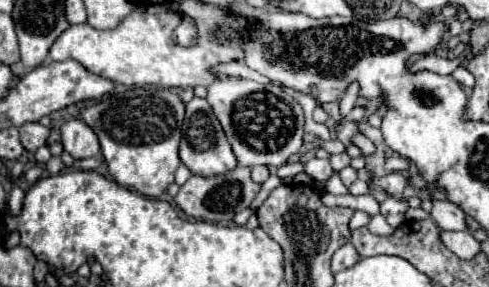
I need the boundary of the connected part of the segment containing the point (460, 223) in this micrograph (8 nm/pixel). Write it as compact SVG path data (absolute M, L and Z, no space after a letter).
M434 199L432 203L434 203L434 207L432 207L430 215L442 231L466 231L468 229L466 213L458 205L454 205L446 199L442 199L442 201Z

